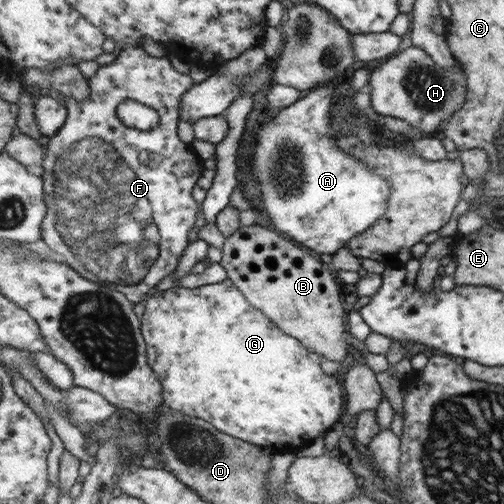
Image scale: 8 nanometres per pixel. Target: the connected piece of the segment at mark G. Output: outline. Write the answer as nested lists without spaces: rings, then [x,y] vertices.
[[[224,280],[222,283],[206,284],[199,288],[181,288],[174,286],[171,289],[161,291],[156,295],[149,297],[146,301],[145,313],[142,318],[142,332],[143,337],[147,342],[148,348],[148,362],[151,370],[157,374],[157,378],[161,378],[159,382],[164,386],[164,402],[166,407],[177,410],[207,421],[209,424],[216,426],[224,434],[229,434],[234,438],[241,438],[245,442],[263,446],[265,448],[272,448],[277,450],[299,450],[306,446],[321,434],[327,432],[327,426],[333,426],[337,420],[341,418],[345,410],[345,388],[341,388],[341,380],[337,380],[340,374],[327,375],[321,370],[321,362],[325,357],[321,357],[313,350],[309,350],[299,339],[283,333],[267,315],[261,313],[259,309],[255,309],[243,291],[238,289],[238,286],[231,280]]]

